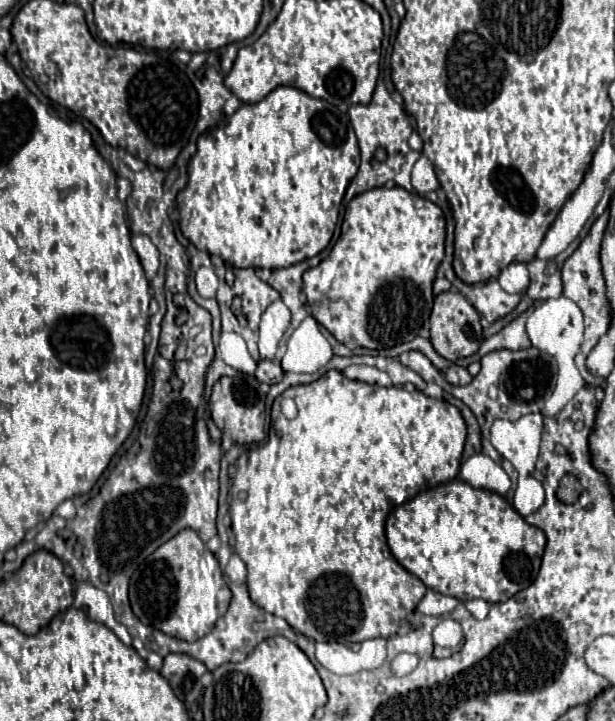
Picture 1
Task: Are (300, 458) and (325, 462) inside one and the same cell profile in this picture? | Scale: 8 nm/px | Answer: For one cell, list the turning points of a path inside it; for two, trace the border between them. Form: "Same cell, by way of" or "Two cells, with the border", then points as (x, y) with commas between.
Same cell, by way of (313, 460)

